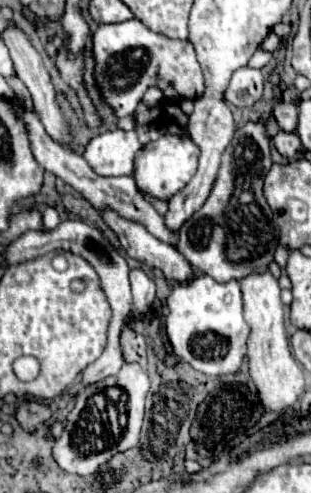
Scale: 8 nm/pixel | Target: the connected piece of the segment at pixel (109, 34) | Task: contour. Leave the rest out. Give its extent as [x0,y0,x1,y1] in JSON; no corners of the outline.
[93,19,203,117]

